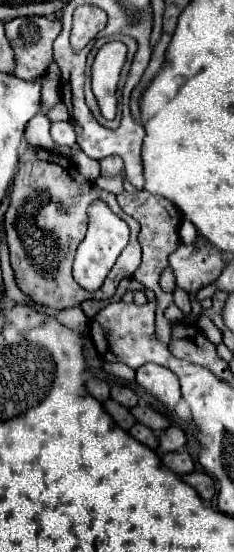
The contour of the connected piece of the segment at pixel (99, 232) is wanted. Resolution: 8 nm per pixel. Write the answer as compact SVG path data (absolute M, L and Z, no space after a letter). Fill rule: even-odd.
M94 201L88 208L88 233L84 241L78 245L78 253L74 259L76 283L88 291L96 291L104 283L108 271L116 263L122 249L128 245L128 235L128 225L118 215L114 215L103 201Z

